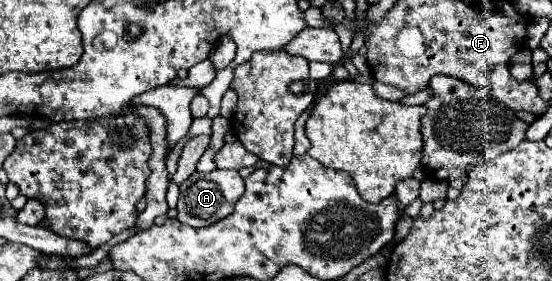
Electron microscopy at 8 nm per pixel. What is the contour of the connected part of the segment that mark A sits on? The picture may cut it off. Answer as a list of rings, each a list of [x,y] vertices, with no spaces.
[[[215,169],[211,173],[193,173],[181,185],[179,203],[177,203],[177,211],[179,211],[177,219],[189,227],[207,227],[211,223],[217,223],[233,211],[235,201],[243,195],[243,191],[245,191],[243,179],[235,169],[227,169],[227,171]]]

